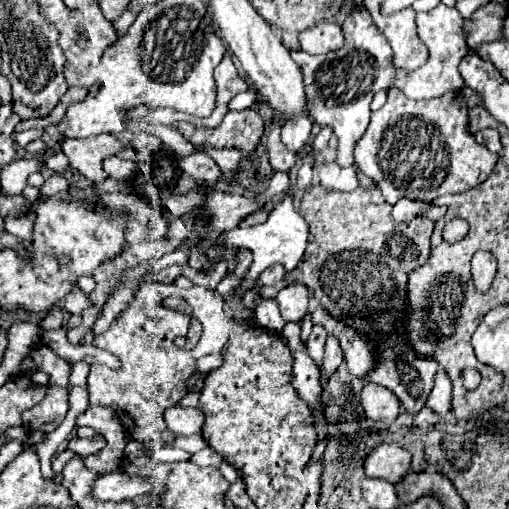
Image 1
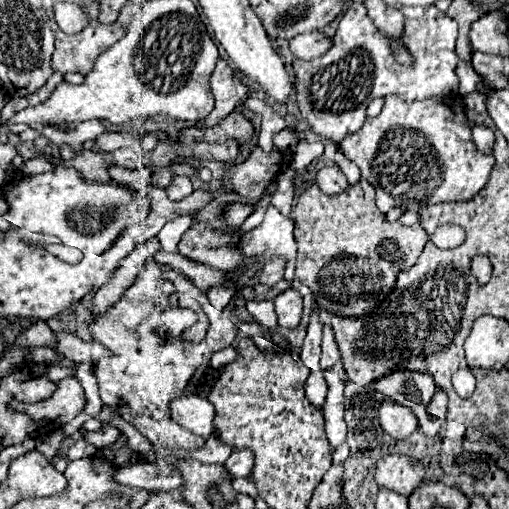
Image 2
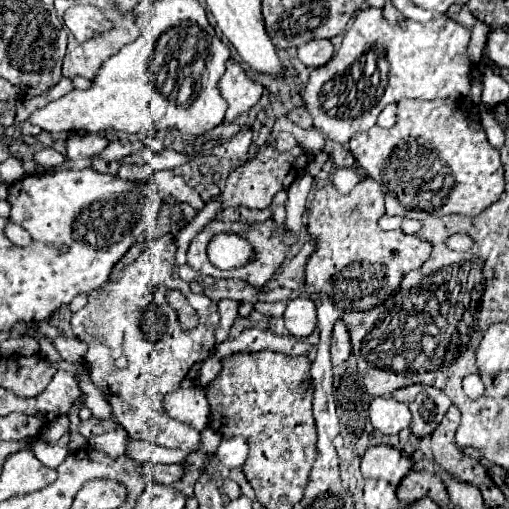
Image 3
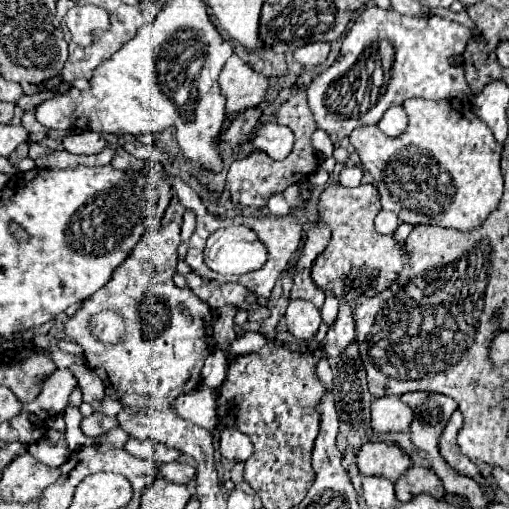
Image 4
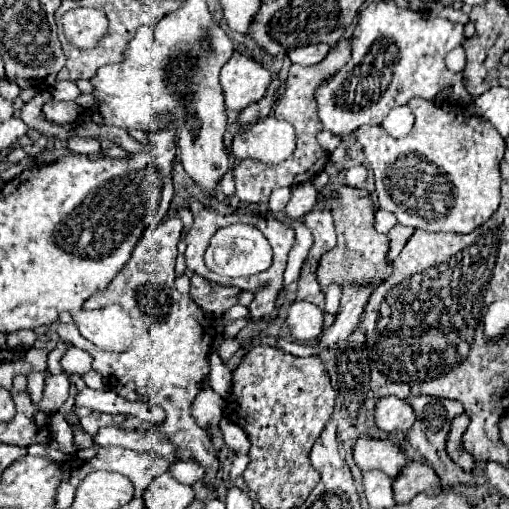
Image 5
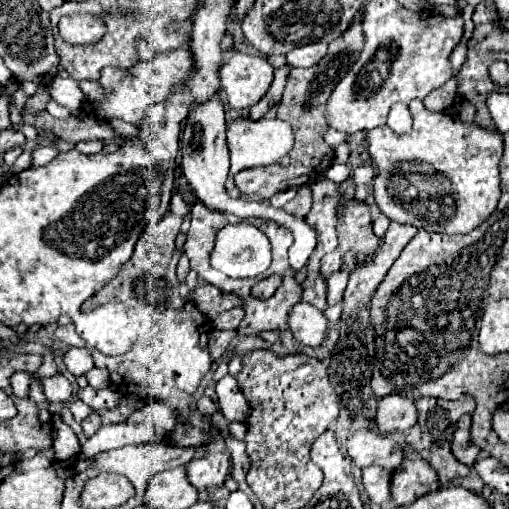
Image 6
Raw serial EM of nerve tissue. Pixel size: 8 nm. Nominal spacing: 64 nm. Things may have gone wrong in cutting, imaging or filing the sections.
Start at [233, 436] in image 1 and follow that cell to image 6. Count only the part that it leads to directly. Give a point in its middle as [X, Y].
[291, 402]

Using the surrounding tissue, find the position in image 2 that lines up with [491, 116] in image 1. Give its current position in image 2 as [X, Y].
[485, 121]

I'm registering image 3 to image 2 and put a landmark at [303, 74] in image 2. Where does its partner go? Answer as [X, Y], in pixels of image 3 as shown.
[313, 79]

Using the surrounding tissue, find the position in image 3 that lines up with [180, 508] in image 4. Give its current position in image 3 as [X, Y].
[180, 508]

